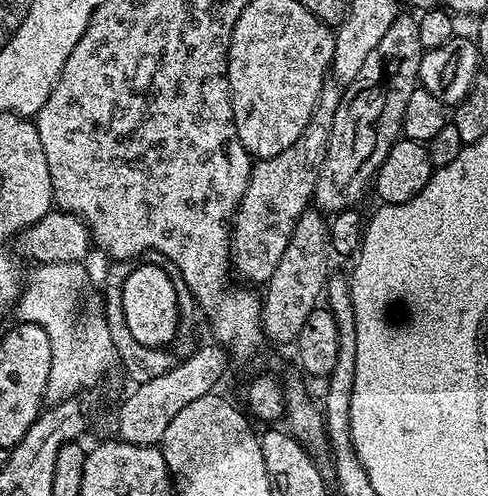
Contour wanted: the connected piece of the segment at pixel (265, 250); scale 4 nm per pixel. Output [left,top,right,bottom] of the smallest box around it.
[231,80,343,284]

